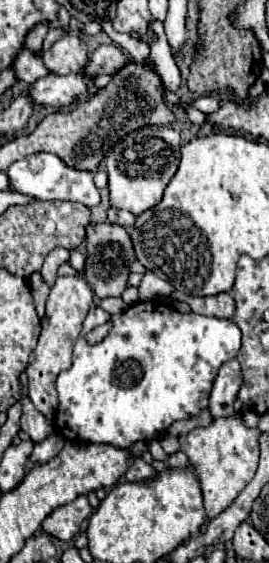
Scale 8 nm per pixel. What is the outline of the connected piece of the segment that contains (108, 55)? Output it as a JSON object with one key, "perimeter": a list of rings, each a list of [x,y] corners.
{"perimeter":[[[100,45],[90,63],[86,65],[86,71],[88,75],[100,75],[100,73],[108,73],[108,75],[114,75],[118,73],[122,67],[126,67],[130,63],[128,55],[118,47],[118,45]]]}

